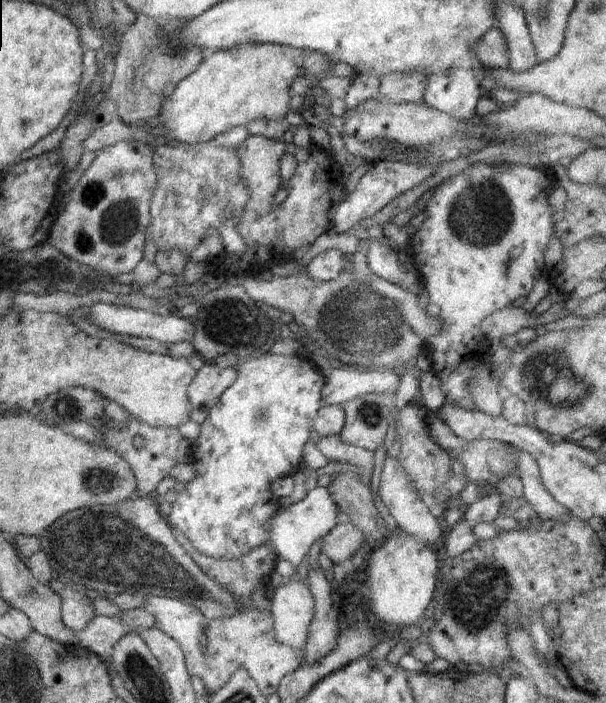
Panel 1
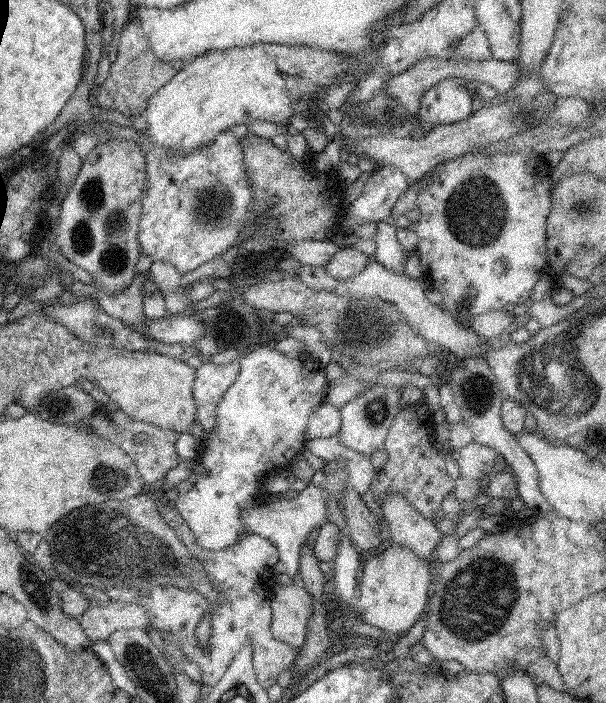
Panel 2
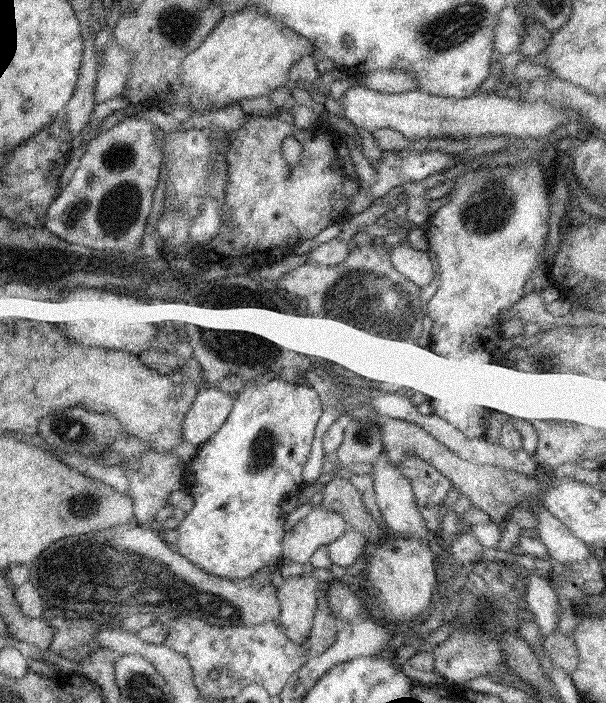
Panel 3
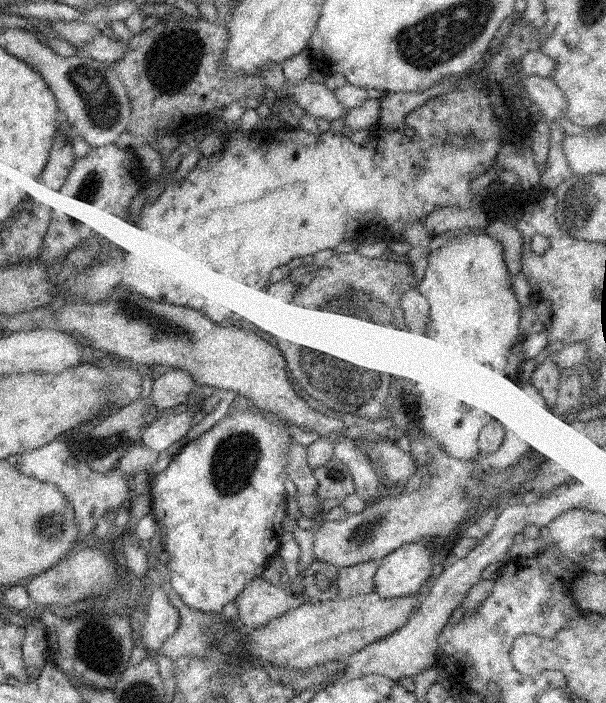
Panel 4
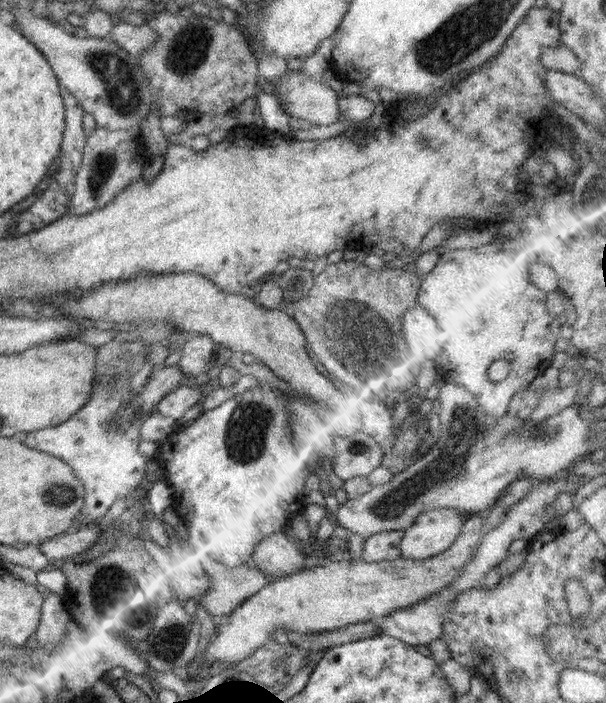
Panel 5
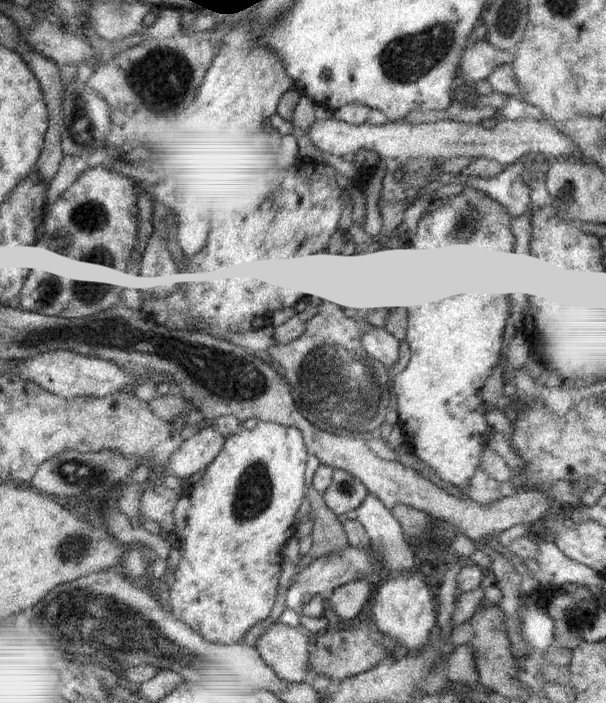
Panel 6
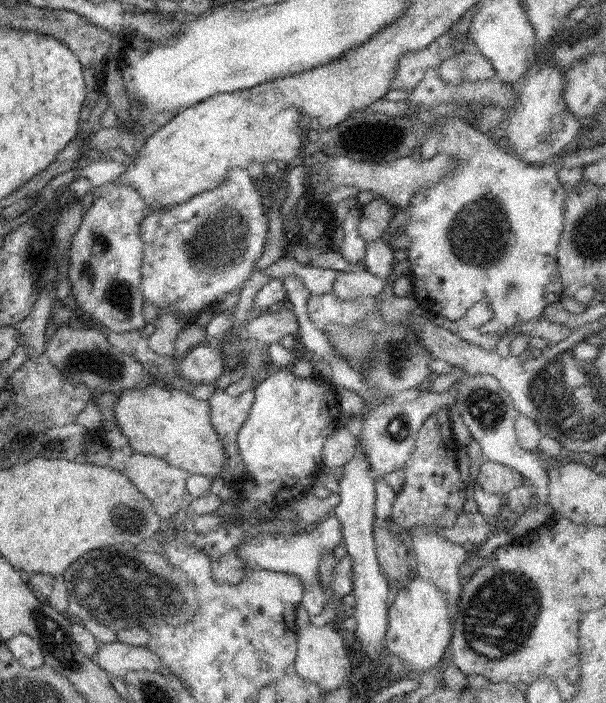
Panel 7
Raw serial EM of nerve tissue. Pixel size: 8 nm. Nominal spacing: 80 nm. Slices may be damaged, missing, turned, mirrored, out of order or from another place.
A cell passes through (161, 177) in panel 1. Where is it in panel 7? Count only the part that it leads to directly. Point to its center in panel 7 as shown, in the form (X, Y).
(194, 252)

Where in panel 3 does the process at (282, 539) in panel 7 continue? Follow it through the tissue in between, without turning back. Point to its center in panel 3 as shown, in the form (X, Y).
(320, 528)

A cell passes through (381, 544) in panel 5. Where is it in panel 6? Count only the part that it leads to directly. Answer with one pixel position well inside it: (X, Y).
(347, 602)

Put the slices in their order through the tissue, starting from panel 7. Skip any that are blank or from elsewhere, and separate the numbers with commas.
7, 2, 1, 3, 6, 4, 5

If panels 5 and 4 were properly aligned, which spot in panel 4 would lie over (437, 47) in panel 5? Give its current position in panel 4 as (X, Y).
(423, 40)

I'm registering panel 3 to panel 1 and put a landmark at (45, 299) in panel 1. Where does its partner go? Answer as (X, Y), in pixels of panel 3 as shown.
(39, 289)

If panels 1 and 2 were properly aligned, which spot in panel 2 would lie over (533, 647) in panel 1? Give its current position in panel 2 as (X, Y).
(533, 654)

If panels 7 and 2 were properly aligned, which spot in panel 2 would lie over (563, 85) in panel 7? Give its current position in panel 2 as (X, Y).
(551, 59)

